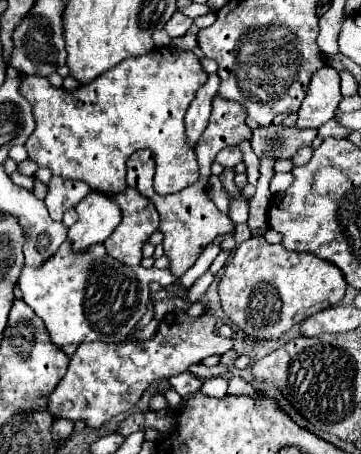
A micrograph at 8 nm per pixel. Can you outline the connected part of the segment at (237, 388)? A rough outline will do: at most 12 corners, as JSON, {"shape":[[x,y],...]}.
{"shape":[[231,378],[227,394],[257,398],[251,382]]}

